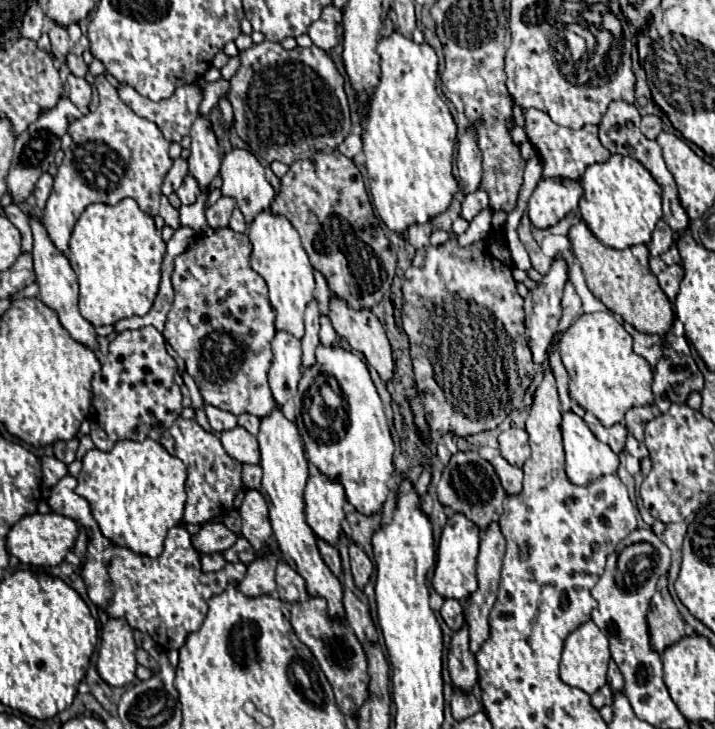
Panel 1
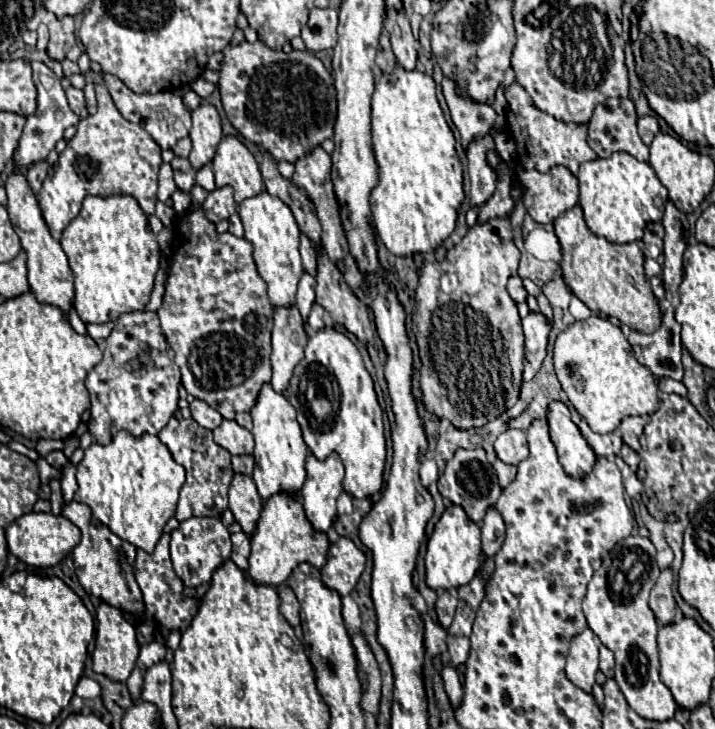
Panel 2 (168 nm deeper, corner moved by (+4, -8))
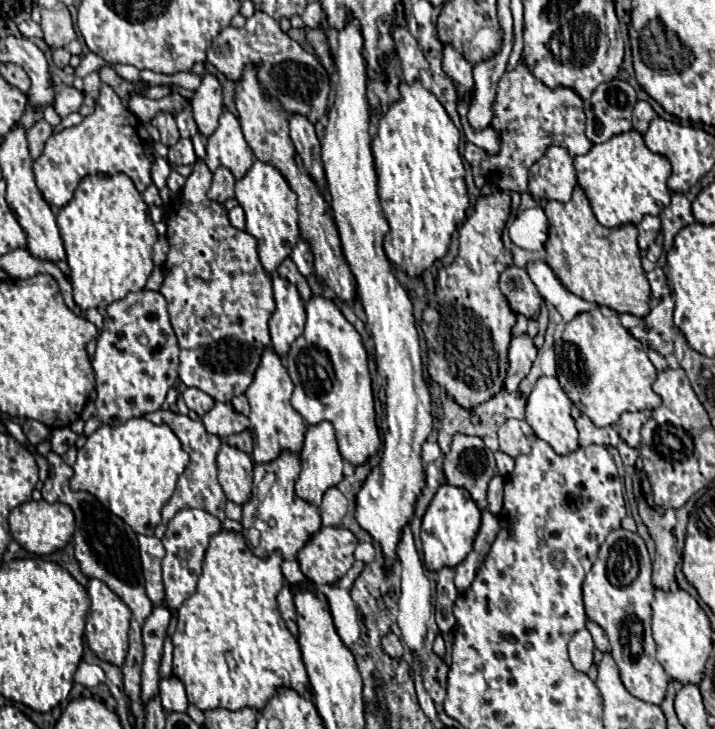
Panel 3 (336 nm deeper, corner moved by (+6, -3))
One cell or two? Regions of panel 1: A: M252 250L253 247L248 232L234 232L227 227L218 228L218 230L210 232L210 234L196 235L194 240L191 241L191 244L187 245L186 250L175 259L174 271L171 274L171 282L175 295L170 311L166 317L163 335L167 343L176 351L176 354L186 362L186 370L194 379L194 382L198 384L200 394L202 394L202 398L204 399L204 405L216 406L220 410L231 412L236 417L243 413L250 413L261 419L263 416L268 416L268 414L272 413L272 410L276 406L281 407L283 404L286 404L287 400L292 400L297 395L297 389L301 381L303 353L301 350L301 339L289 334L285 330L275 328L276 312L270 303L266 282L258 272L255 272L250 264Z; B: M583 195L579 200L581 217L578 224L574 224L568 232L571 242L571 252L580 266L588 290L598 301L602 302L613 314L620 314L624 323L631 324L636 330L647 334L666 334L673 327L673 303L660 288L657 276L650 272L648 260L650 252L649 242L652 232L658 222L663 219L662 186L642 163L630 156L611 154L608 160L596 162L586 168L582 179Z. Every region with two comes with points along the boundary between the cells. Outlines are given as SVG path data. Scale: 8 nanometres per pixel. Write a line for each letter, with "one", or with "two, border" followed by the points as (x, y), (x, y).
A: two, border (277, 329), (270, 343), (272, 359), (267, 372), (267, 382), (276, 405)
B: two, border (582, 218), (587, 227), (603, 243), (611, 247), (622, 249), (637, 243), (648, 245)

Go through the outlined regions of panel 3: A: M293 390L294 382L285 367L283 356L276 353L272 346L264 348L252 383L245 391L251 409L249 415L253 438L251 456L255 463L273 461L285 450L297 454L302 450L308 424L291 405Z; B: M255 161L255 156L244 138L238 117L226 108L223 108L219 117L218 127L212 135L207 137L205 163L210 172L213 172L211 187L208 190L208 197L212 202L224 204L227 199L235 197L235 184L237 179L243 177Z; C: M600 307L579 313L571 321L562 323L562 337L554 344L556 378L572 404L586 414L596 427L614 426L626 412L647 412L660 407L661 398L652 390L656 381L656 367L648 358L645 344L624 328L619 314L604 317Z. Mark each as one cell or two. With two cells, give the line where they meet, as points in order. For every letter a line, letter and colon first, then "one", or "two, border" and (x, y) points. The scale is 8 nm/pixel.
A: one
B: two, border (212, 171), (218, 166), (223, 165), (236, 180)
C: one

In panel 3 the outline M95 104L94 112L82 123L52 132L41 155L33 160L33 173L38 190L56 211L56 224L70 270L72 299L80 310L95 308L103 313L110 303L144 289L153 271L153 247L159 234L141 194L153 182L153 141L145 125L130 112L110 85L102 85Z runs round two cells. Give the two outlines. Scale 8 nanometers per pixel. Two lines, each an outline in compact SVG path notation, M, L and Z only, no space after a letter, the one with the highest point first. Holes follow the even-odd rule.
M102 85L95 104L94 112L86 116L82 123L62 129L58 133L52 132L41 155L33 160L36 186L54 210L65 207L72 200L74 191L86 175L126 173L140 194L153 182L153 141L145 125L130 112L127 104L116 95L110 85Z
M126 173L86 175L72 200L55 210L70 270L72 299L80 310L95 308L103 313L110 303L144 289L153 271L153 247L159 236L148 210Z

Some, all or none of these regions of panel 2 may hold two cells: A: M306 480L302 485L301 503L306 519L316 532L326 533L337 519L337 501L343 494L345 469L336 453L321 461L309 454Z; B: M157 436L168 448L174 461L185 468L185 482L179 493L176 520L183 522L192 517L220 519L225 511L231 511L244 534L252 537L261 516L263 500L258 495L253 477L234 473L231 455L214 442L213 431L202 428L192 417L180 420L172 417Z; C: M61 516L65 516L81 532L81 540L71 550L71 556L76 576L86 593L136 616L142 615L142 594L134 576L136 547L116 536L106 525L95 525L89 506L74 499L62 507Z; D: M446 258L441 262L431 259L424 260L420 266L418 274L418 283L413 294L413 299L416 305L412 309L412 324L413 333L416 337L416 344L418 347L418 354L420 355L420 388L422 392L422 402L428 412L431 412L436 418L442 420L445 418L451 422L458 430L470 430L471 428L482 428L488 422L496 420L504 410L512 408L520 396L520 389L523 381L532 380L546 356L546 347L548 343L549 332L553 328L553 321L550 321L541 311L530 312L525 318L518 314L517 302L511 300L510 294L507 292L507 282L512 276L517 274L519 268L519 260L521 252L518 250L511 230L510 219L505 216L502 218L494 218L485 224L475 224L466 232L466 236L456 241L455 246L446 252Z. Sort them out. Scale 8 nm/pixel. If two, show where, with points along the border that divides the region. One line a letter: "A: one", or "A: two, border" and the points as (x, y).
A: one
B: two, border (235, 473), (230, 481), (226, 497), (229, 510)
C: one
D: two, border (521, 319), (525, 361), (522, 369), (523, 380)

